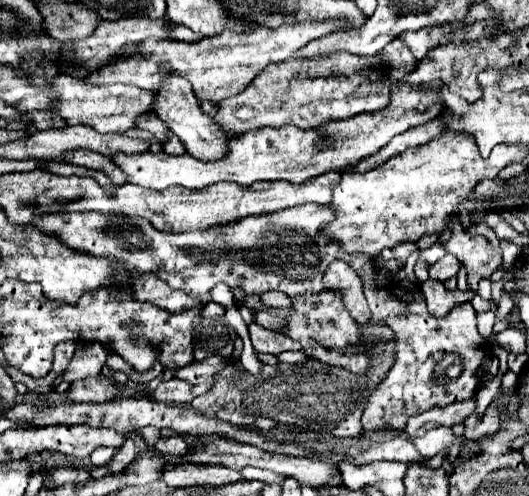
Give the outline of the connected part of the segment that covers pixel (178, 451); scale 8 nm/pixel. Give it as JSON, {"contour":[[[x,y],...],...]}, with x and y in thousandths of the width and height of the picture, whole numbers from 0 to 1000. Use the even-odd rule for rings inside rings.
{"contour":[[[323,879],[323,883],[316,883],[316,887],[301,887],[301,891],[293,895],[293,903],[297,903],[301,911],[323,915],[323,919],[350,919],[350,915],[361,907],[361,899],[357,899],[342,879]]]}

